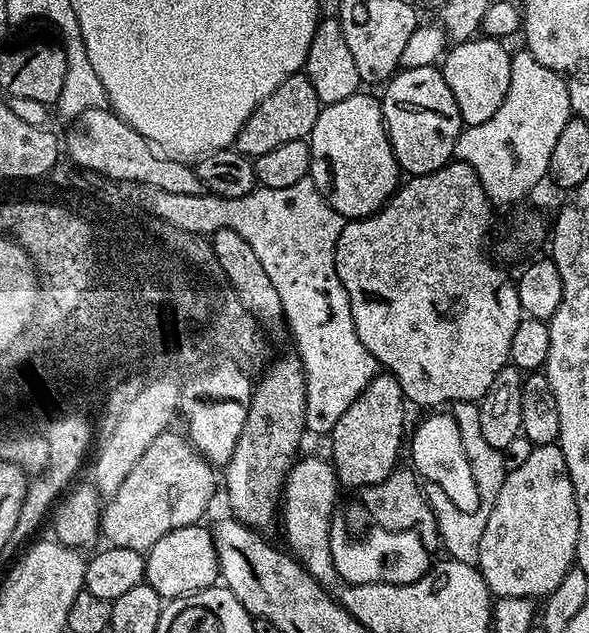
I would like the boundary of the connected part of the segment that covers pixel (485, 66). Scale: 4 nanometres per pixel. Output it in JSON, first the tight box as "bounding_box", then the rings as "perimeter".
{"bounding_box":[442,35,512,126],"perimeter":[[[477,35],[471,41],[455,42],[442,58],[444,78],[450,83],[450,91],[454,91],[454,103],[458,103],[465,126],[486,123],[502,107],[506,91],[510,91],[512,53],[504,45],[503,40]]]}

